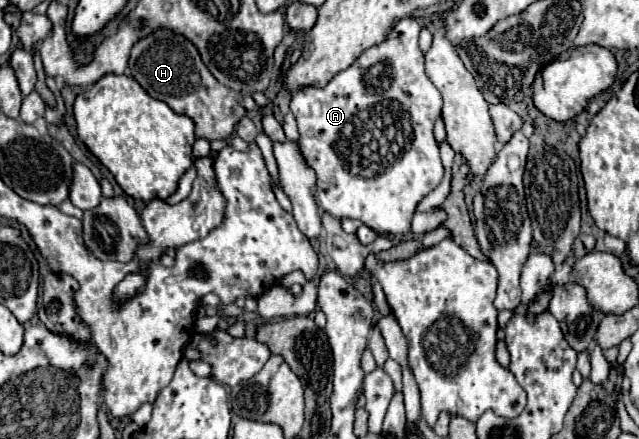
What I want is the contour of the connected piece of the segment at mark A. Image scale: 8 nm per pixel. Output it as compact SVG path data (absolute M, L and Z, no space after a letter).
M402 19L380 45L366 49L348 69L336 73L324 87L302 87L290 109L298 121L298 149L314 169L314 199L332 217L358 219L378 235L406 235L418 203L440 185L444 167L434 139L434 123L442 113L442 95L424 73L424 53L418 47L420 23Z

